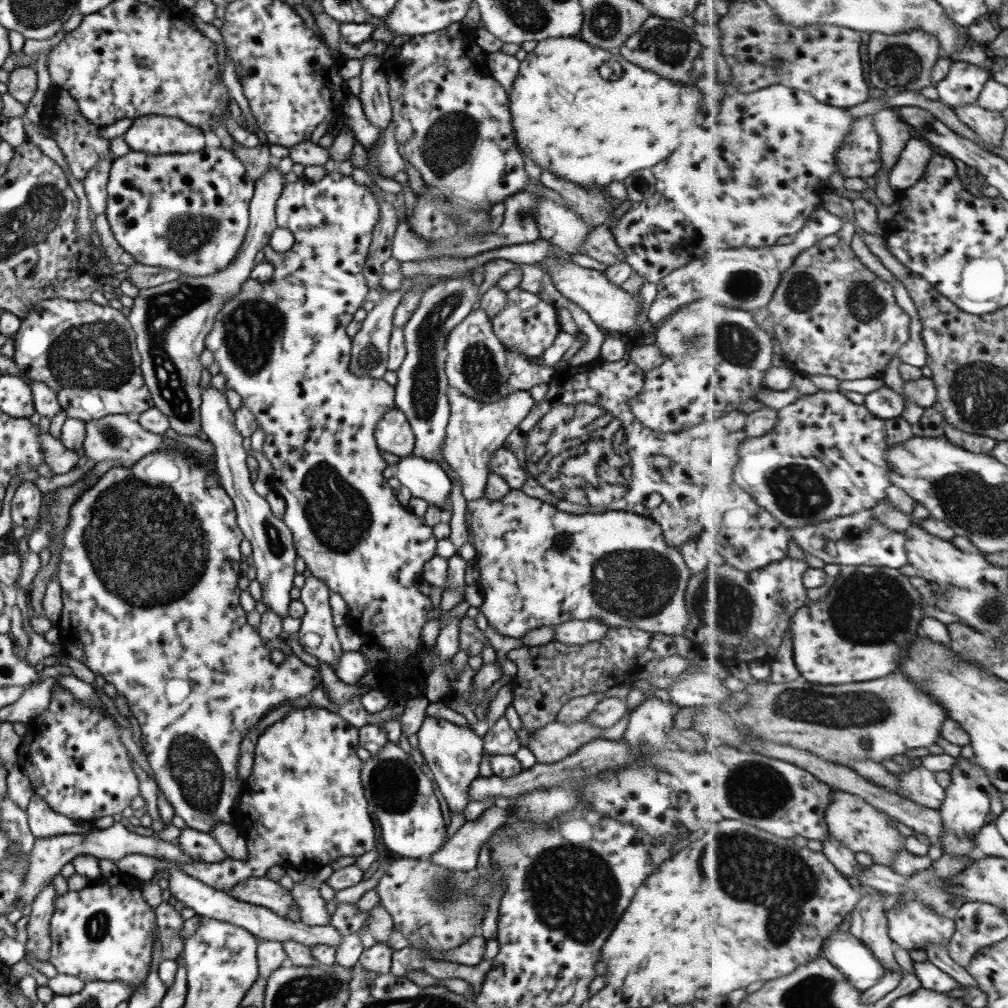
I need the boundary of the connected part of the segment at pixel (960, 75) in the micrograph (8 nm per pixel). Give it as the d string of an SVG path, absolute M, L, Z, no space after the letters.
M956 61L950 74L936 87L940 100L958 110L970 104L980 105L980 95L983 94L986 83L992 78L992 70L990 72L970 62Z

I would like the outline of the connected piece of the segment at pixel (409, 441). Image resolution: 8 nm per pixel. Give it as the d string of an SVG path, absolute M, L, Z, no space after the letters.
M397 408L384 413L375 431L377 448L398 457L412 455L416 439L407 416Z

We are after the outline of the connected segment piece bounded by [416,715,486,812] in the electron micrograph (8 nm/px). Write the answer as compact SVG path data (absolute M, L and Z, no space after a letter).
M427 715L416 736L423 760L430 767L434 782L438 784L438 790L442 792L450 812L463 812L464 807L470 802L471 782L479 775L478 765L482 756L486 754L483 749L483 738L478 737L472 729L464 729L448 720Z

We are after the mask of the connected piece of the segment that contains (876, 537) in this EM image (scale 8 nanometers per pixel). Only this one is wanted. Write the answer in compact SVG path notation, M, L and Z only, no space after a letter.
M869 509L856 515L836 517L831 521L814 526L809 525L806 528L792 529L791 536L805 551L821 558L826 563L839 564L842 567L872 565L899 569L904 568L905 564L911 564L910 549L908 549L910 535L908 535L908 532L890 529L888 525L880 520L880 517L876 517L876 510L874 509Z

